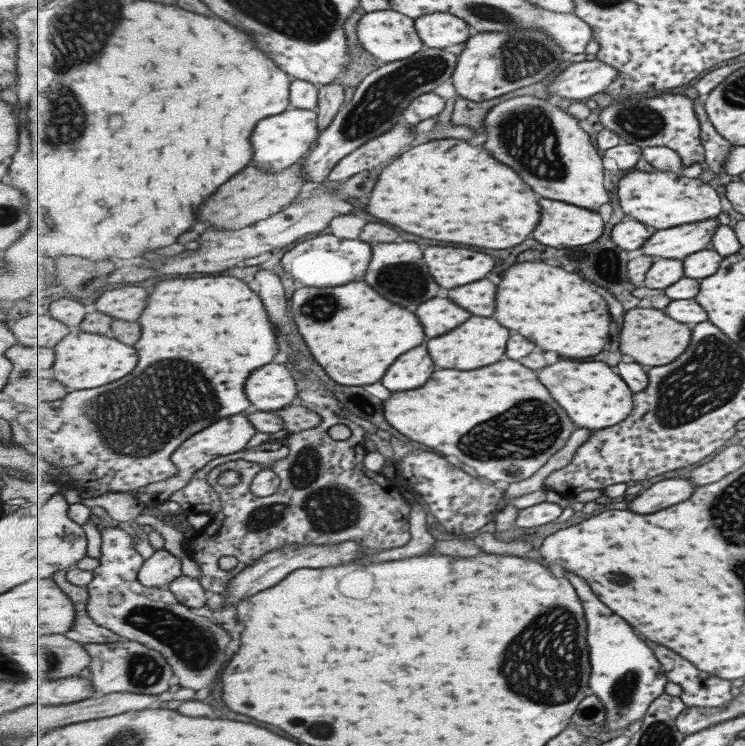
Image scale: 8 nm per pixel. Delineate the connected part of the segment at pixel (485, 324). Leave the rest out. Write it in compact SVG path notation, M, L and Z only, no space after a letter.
M473 316L467 320L467 324L459 326L455 332L449 332L447 336L439 336L435 340L429 340L429 352L435 360L435 364L441 364L441 368L455 368L455 370L477 370L489 364L499 362L505 356L507 350L507 340L511 330L505 328L501 322L495 318L483 318L483 316Z

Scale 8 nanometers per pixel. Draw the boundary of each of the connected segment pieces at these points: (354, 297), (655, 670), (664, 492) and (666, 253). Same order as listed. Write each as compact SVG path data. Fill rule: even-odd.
M367 282L313 288L301 286L292 300L295 322L307 346L335 382L361 387L379 382L393 362L421 346L427 336L419 316L381 296Z
M563 568L564 578L569 579L579 593L583 606L587 608L587 620L589 620L589 652L590 661L593 664L593 678L591 678L591 690L601 698L607 709L607 716L602 726L608 730L627 728L635 720L643 720L650 704L661 695L666 694L666 686L669 683L667 673L656 657L653 648L647 646L645 640L641 640L631 624L623 620L619 614L615 614L611 608L607 608L593 592L593 588L587 579Z
M687 476L663 479L642 490L637 498L628 503L628 509L635 514L653 514L689 500L696 488Z
M719 218L675 226L670 229L656 231L641 248L643 255L655 258L686 259L690 254L712 247L715 230L721 227Z

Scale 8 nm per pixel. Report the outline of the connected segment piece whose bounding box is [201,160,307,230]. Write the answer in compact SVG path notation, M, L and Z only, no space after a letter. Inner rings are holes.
M303 161L281 172L263 171L257 166L247 167L247 172L239 172L231 184L223 184L223 192L219 192L219 196L203 208L201 220L209 220L211 226L217 229L239 230L281 212L299 196L307 182L303 175Z

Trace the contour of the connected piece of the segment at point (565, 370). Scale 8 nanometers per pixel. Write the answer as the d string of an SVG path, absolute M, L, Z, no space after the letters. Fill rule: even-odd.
M563 360L559 364L543 368L541 372L543 372L543 384L547 384L555 400L559 400L563 408L567 408L569 416L575 420L574 423L578 428L593 431L609 429L615 424L622 423L633 412L635 393L605 362Z

